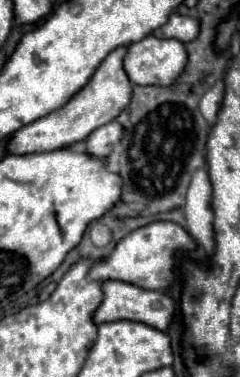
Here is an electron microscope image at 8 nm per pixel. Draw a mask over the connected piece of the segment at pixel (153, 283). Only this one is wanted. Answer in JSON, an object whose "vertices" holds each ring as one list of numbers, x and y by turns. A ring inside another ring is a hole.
{"vertices":[[154,221,146,227,134,229,132,233,128,233,124,239,120,239,114,247,114,251,102,259,98,259,90,271,88,271,88,279,90,281,108,281,108,279,116,279,116,281,124,281,124,283,132,283,136,287,142,289,156,289,162,291,170,285,172,281,172,267,174,267,174,251,176,249,192,249,196,247,196,243,192,241,192,237,176,223,170,221]]}

